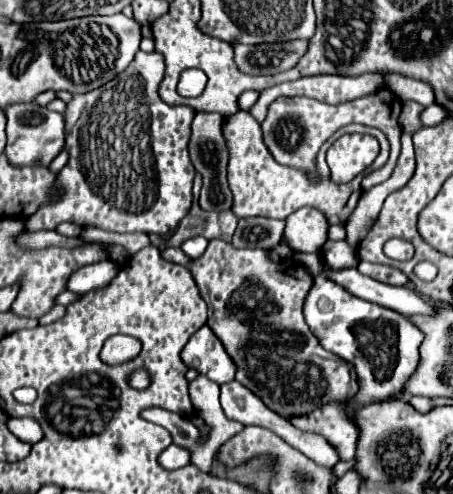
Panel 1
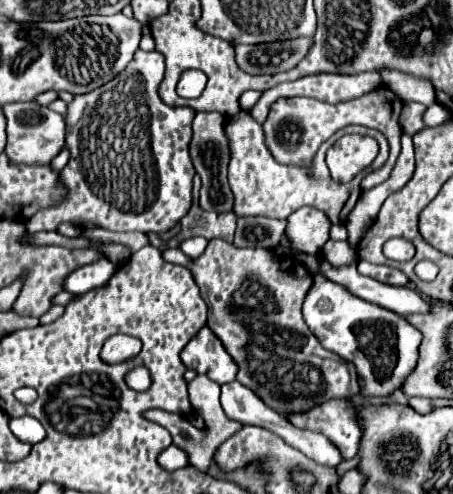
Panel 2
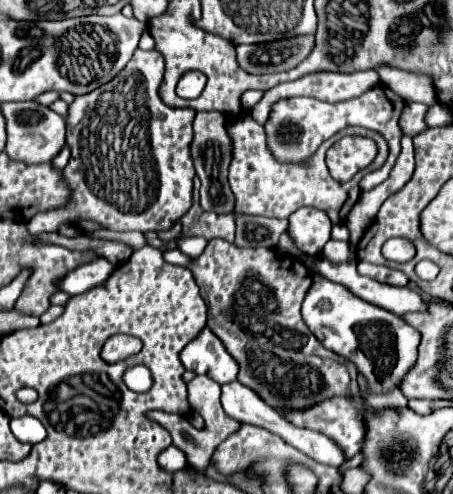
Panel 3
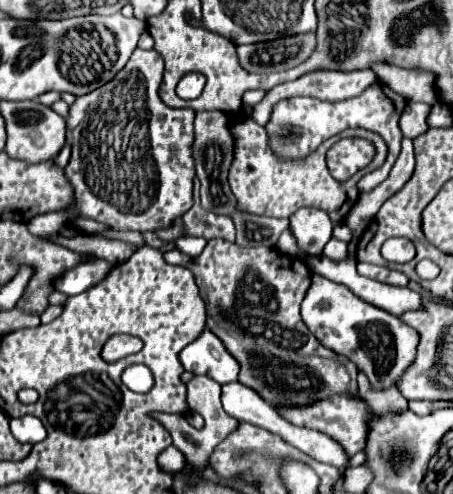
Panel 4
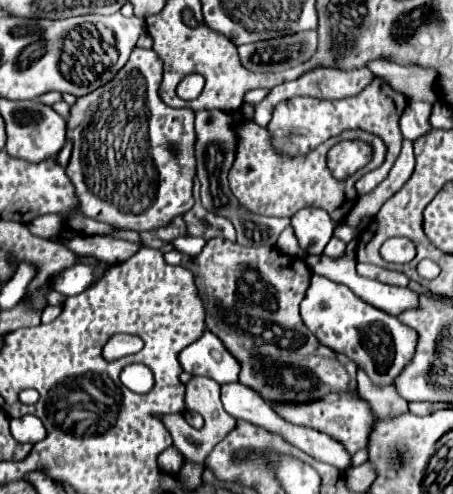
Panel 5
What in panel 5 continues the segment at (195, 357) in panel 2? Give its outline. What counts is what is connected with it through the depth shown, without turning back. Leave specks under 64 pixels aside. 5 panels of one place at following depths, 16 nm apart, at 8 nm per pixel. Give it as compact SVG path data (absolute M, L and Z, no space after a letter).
M208 330L180 352L180 364L186 372L194 376L208 376L218 384L236 382L240 372L238 360L224 348L220 338Z

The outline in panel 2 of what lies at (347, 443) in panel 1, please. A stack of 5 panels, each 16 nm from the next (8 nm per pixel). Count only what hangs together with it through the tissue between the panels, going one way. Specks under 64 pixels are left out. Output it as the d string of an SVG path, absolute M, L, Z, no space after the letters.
M332 400L332 404L320 404L320 408L314 408L304 416L288 416L288 420L296 428L324 434L328 440L332 440L332 444L336 444L344 460L352 460L356 456L358 442L360 442L360 424L356 424L356 410L350 400Z

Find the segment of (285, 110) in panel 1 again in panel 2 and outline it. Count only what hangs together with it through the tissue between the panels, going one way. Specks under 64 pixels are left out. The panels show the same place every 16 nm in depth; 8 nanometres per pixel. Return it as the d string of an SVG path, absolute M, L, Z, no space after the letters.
M386 86L360 96L356 100L340 102L340 104L326 104L314 98L280 98L270 106L268 118L262 124L266 146L272 152L272 156L280 164L298 166L298 168L310 168L314 162L314 156L324 140L328 140L336 130L348 126L348 124L364 124L368 128L378 128L390 142L390 158L382 168L367 174L361 181L362 191L370 190L392 174L392 168L396 166L398 154L400 154L400 136L402 128L398 124L398 116L402 112L402 100L388 90Z

